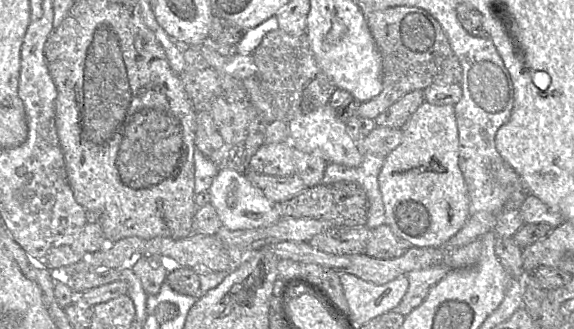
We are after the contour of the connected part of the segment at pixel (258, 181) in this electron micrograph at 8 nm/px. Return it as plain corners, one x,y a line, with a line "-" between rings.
253,171
245,174
248,180
274,203
289,200
309,188
297,174
272,176

